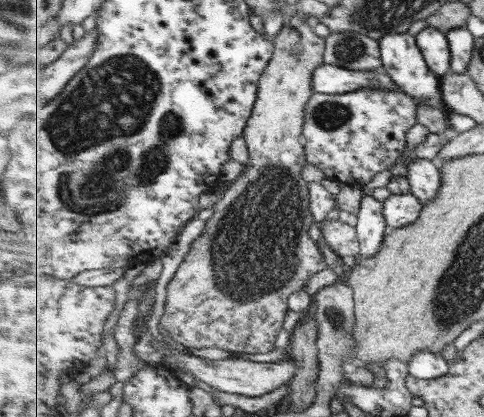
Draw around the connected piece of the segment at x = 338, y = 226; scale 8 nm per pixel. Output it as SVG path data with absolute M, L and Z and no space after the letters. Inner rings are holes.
M322 221L320 230L323 239L329 248L340 258L343 256L353 256L358 258L361 252L361 244L357 235L357 227L340 222Z

